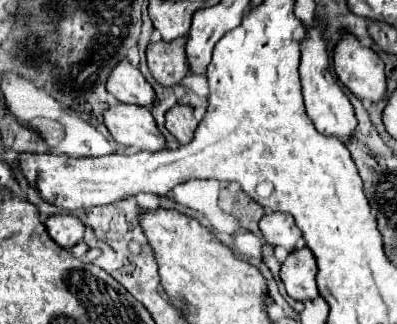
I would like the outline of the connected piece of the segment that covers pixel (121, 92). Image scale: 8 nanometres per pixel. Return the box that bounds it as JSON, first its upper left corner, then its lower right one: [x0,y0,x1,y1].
[107,60,155,106]

